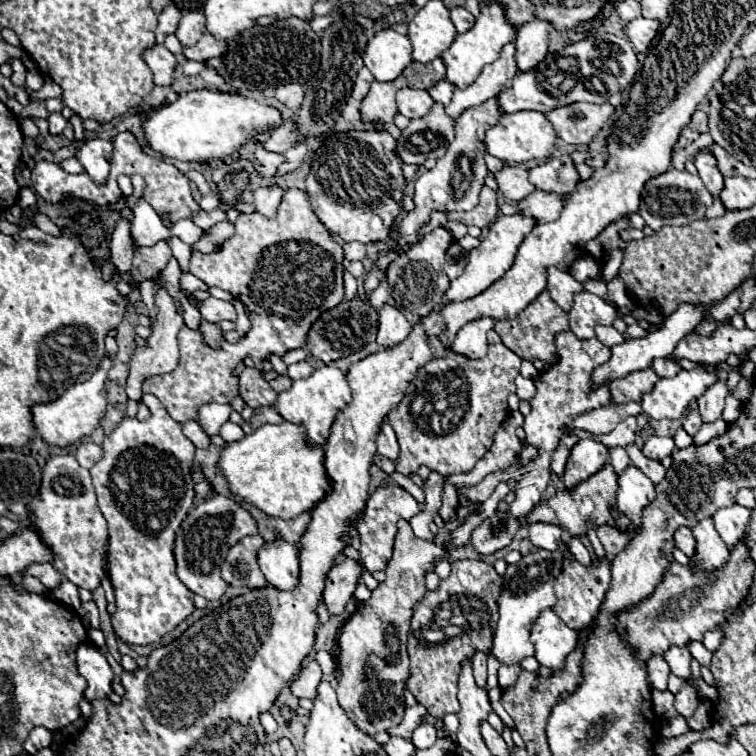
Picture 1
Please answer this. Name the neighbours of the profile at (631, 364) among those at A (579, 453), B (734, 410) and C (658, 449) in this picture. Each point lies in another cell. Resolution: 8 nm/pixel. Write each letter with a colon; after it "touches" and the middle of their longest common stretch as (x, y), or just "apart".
A: apart
B: apart
C: apart

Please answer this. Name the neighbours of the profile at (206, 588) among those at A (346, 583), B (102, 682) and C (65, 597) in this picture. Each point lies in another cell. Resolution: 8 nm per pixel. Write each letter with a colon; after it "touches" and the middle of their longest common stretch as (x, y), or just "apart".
A: apart
B: apart
C: apart

